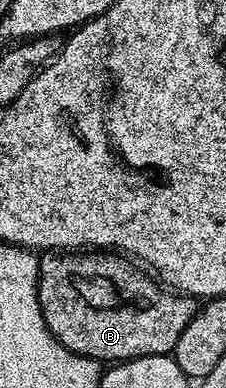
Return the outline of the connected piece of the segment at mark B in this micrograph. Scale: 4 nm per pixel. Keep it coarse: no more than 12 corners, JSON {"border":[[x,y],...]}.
{"border":[[111,251],[39,263],[47,330],[100,363],[167,355],[196,298]]}

